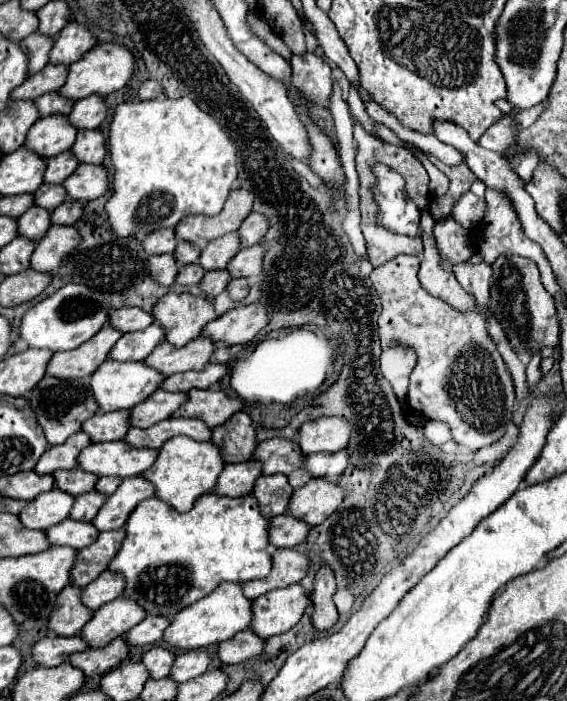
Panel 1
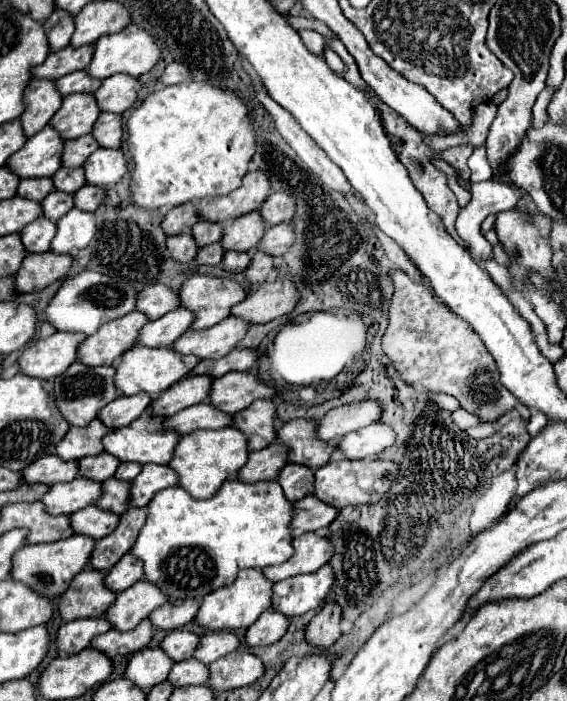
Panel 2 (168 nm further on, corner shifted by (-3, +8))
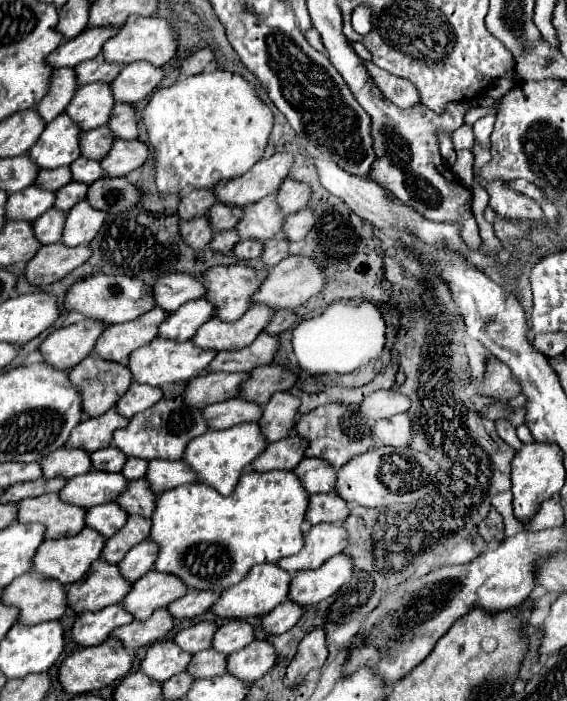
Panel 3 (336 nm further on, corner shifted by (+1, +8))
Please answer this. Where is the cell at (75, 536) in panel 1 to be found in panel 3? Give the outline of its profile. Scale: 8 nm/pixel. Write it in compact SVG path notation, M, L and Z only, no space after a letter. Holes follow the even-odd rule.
M116 502L110 504L100 504L100 506L92 506L90 510L86 510L86 526L98 530L104 538L110 538L114 532L118 532L124 522L126 522L128 514L116 506Z

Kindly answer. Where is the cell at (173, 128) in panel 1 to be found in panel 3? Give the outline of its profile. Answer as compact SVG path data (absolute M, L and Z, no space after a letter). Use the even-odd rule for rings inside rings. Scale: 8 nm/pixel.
M210 70L176 80L168 88L154 90L152 98L142 110L142 122L148 130L148 142L154 156L154 184L158 192L170 194L180 192L186 186L212 190L222 180L246 174L246 170L260 160L260 154L267 147L272 130L272 110L258 98L256 88L240 74Z

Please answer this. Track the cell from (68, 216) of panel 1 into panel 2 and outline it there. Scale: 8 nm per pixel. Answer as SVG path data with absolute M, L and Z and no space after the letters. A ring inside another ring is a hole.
M86 184L86 186L82 186L82 190L76 192L74 206L80 208L80 210L84 210L84 212L94 212L104 202L104 196L106 196L104 188Z

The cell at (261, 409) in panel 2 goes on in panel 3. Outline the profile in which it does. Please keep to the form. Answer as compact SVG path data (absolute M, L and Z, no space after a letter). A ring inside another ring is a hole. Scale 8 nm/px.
M278 392L268 400L268 404L264 406L264 414L258 420L266 442L276 442L288 436L296 420L298 406L300 400L290 396L288 392Z

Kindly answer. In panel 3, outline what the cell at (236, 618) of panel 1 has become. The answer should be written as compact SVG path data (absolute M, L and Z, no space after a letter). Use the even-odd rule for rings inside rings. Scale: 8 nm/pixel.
M258 564L250 570L250 574L246 574L242 582L238 582L238 586L230 586L230 590L224 590L210 610L214 616L238 618L238 620L248 620L254 616L268 614L280 602L286 600L290 580L292 580L292 574L288 574L286 570L278 570L276 564Z

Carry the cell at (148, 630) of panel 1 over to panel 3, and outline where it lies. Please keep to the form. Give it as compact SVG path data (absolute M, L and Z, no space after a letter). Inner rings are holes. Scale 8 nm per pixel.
M194 590L194 592L188 592L186 596L174 600L172 604L168 604L166 610L170 612L172 618L178 618L178 620L182 620L182 618L194 618L198 614L204 614L212 606L214 600L218 600L218 594Z

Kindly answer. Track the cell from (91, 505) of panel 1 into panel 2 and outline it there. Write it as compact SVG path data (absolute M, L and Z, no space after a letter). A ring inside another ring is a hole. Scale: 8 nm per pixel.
M110 478L102 486L104 486L104 494L96 502L98 508L110 510L114 514L124 514L130 508L130 482Z

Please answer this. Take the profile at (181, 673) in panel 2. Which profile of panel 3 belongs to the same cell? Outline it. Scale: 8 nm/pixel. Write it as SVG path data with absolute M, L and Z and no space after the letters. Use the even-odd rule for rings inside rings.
M212 648L202 650L192 656L186 672L190 672L192 678L214 678L226 672L226 656L218 654Z

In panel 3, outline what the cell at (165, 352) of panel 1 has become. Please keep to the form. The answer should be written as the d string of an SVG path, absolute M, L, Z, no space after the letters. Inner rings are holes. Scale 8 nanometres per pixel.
M250 306L236 322L222 322L212 318L198 328L192 342L204 350L240 350L254 342L254 338L268 326L274 310L268 306Z

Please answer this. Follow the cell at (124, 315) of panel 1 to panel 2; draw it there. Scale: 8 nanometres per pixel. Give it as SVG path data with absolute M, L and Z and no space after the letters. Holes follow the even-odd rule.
M164 284L148 286L138 294L138 310L148 314L148 318L152 320L164 316L170 310L176 310L178 306L180 306L178 290L168 288Z

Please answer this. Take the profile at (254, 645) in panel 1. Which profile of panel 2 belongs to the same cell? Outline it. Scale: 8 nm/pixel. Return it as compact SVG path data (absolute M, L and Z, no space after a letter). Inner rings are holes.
M266 610L246 632L246 642L248 646L268 646L278 642L286 630L288 630L288 616L276 612L276 610Z

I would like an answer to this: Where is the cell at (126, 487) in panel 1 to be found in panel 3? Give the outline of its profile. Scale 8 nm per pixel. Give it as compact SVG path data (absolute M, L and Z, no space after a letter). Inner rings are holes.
M150 460L146 470L146 480L150 482L152 492L158 496L164 490L196 482L196 474L190 470L190 466L182 460L170 462L170 460Z

